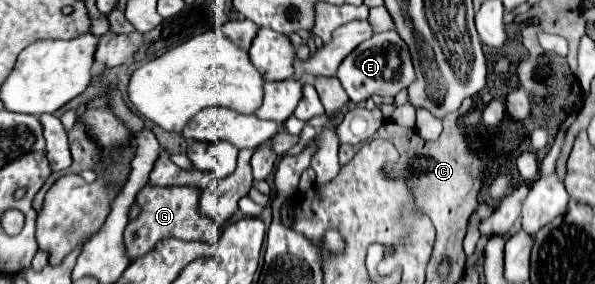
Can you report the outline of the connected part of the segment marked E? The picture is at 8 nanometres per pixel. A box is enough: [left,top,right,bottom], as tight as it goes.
[336,31,414,103]

